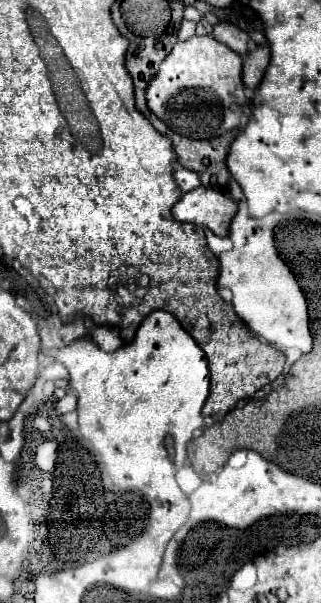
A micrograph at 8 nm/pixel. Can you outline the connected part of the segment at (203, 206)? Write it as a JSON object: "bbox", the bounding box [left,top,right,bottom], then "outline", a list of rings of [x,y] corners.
{"bbox":[173,187,237,235],"outline":[[[197,187],[187,193],[173,205],[173,219],[179,223],[193,223],[211,229],[215,235],[227,235],[229,219],[235,215],[237,205],[221,191]]]}

